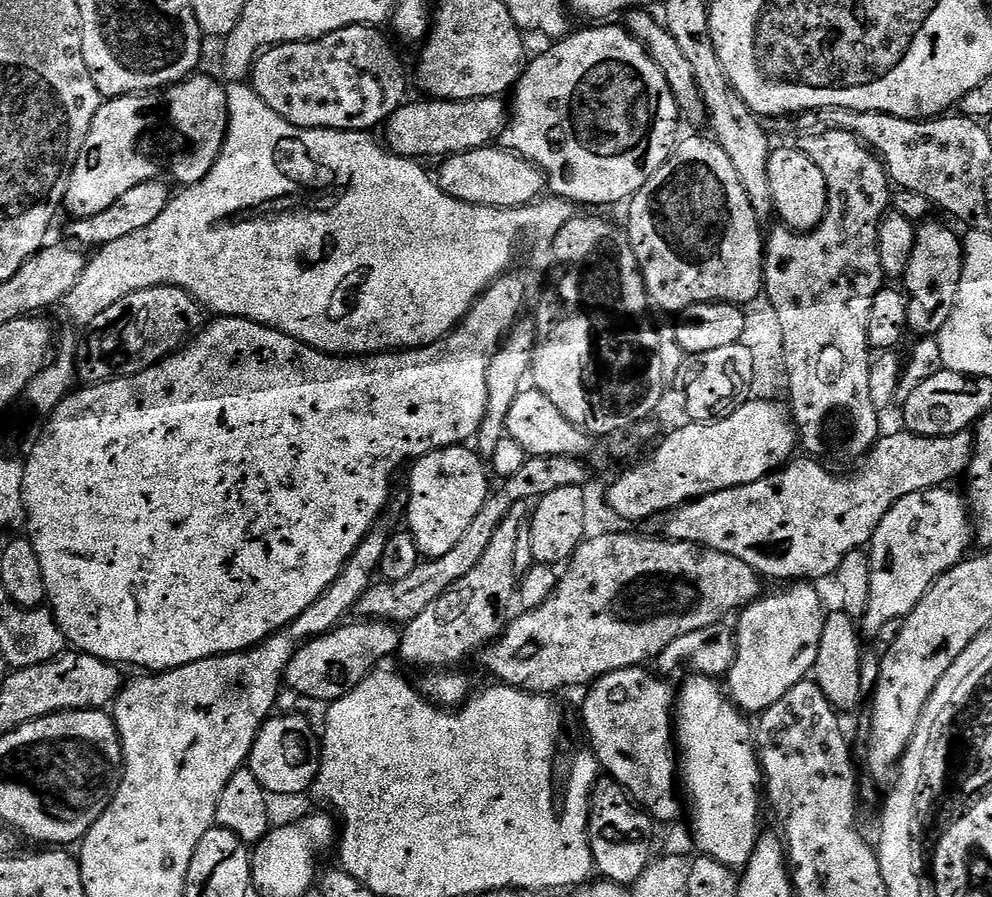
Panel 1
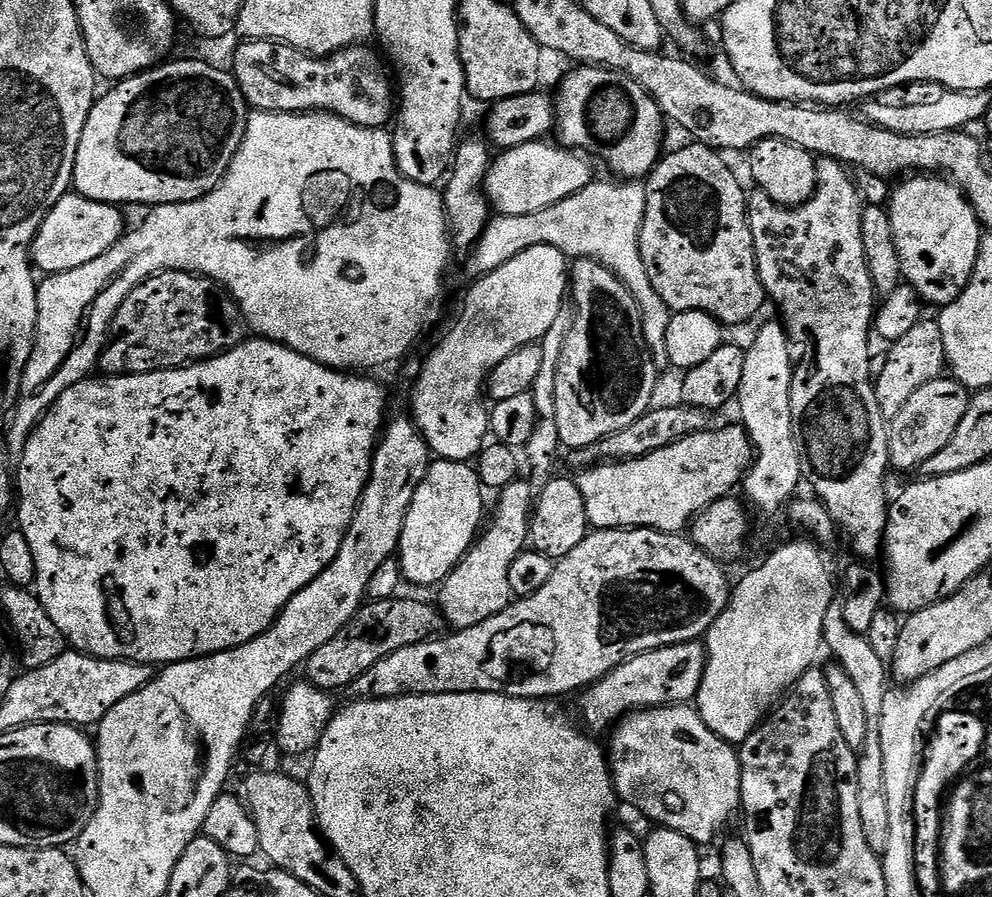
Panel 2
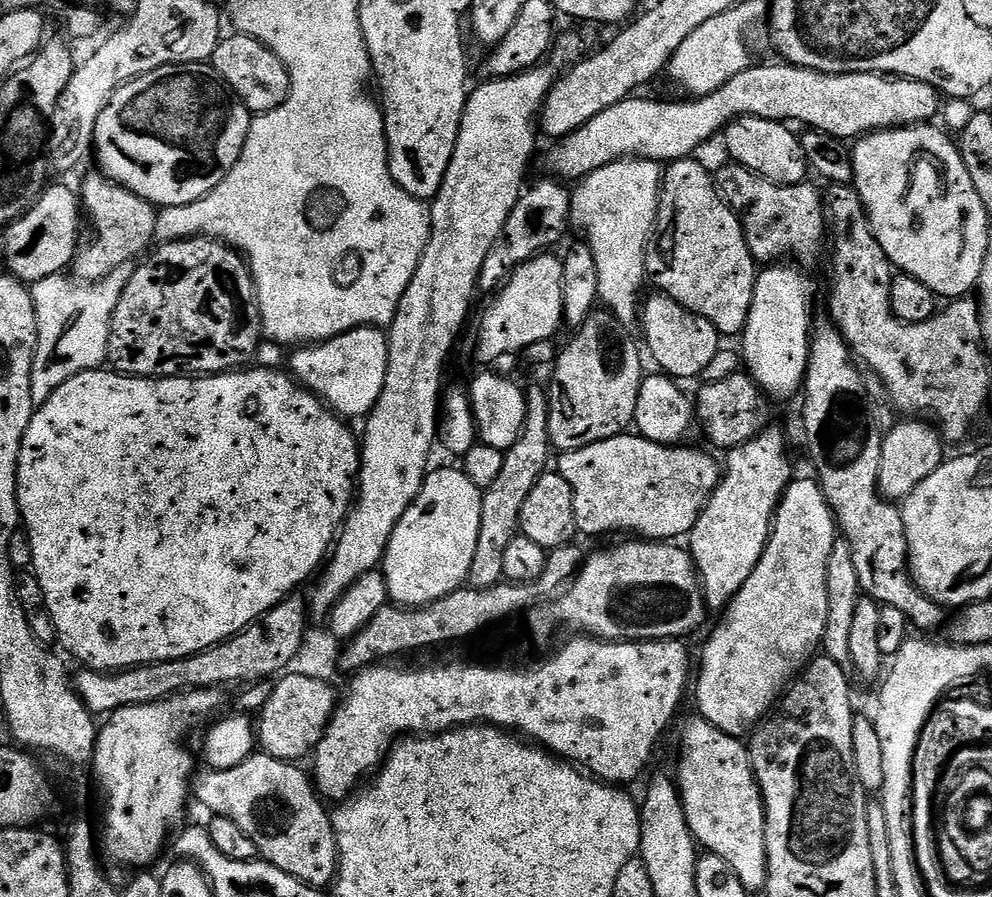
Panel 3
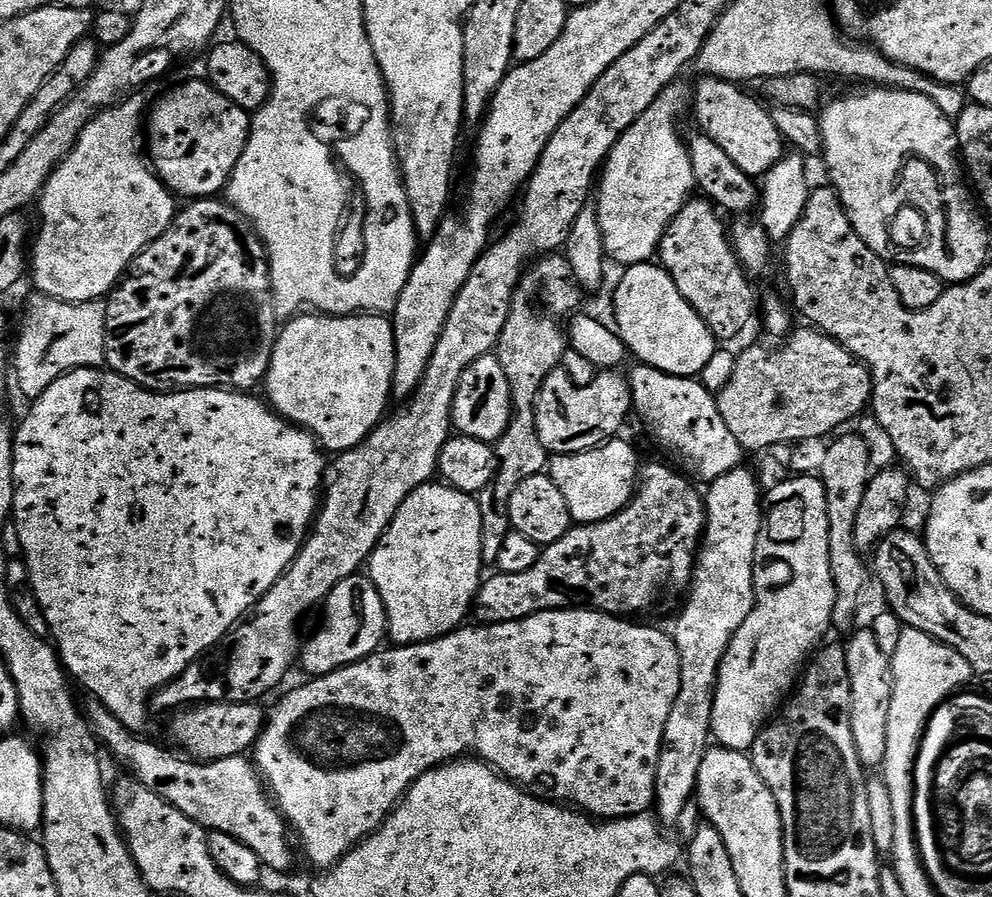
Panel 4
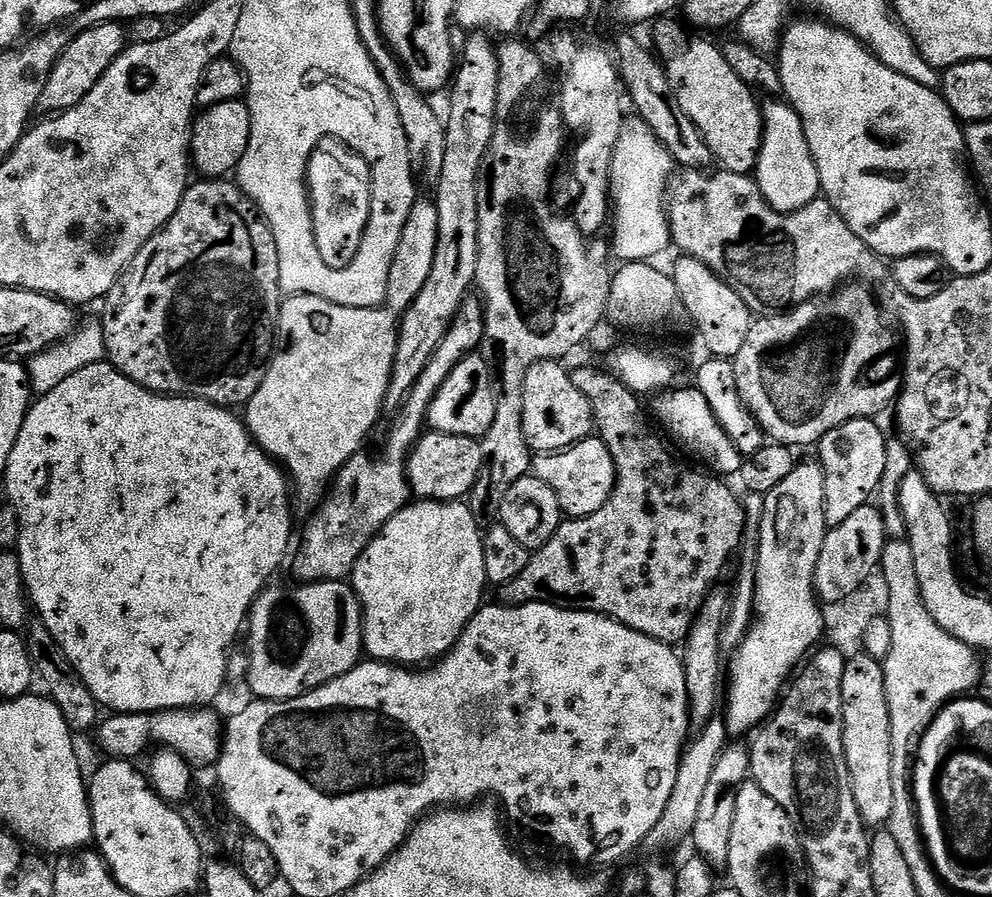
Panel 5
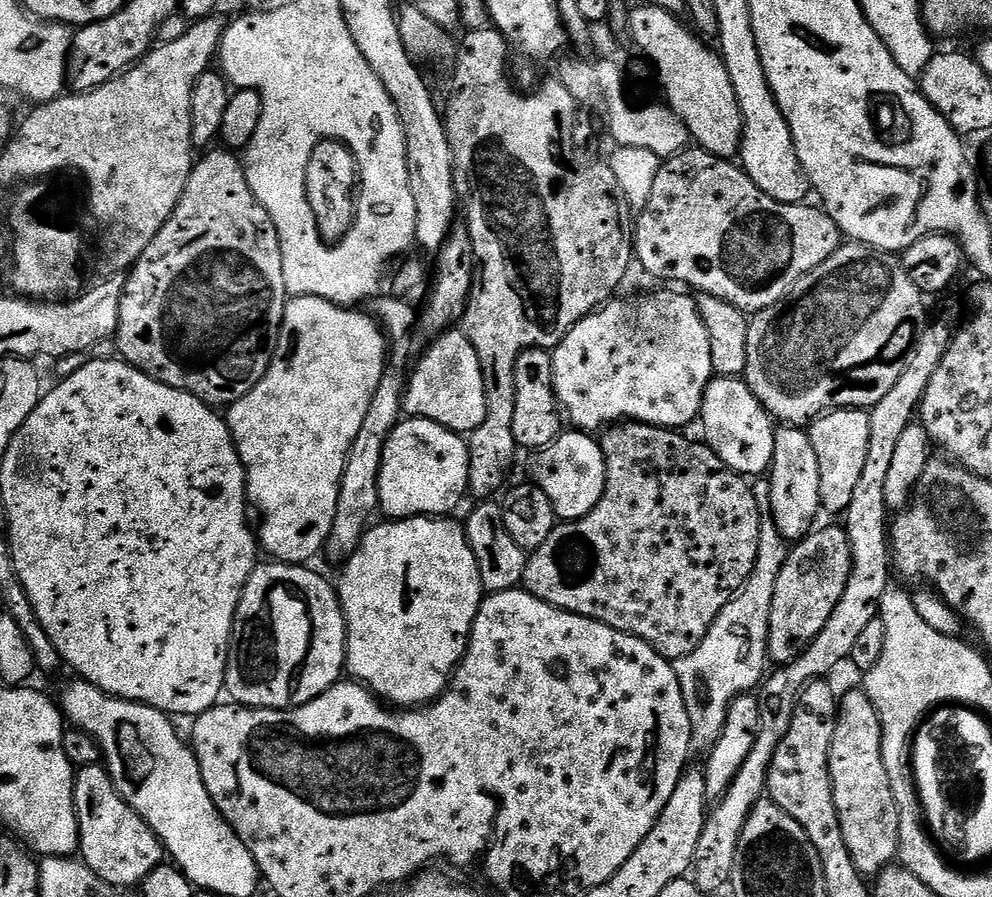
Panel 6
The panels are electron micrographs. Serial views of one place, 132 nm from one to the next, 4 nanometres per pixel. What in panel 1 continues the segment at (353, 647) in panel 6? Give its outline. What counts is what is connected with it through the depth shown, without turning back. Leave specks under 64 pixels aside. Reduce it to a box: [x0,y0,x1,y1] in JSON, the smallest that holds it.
[407,446,490,557]

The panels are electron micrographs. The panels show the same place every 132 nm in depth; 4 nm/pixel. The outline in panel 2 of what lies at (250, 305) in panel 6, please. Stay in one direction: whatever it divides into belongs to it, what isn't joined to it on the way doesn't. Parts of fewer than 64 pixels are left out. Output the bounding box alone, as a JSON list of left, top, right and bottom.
[99,272,246,376]

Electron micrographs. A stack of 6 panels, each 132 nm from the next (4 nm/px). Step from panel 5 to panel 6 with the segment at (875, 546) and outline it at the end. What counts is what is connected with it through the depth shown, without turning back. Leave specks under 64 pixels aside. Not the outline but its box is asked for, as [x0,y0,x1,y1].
[768,527,852,666]

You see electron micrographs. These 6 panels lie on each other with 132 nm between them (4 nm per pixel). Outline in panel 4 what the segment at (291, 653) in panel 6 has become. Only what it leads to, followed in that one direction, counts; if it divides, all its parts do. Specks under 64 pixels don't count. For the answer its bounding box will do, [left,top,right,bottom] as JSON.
[298,574,388,678]

